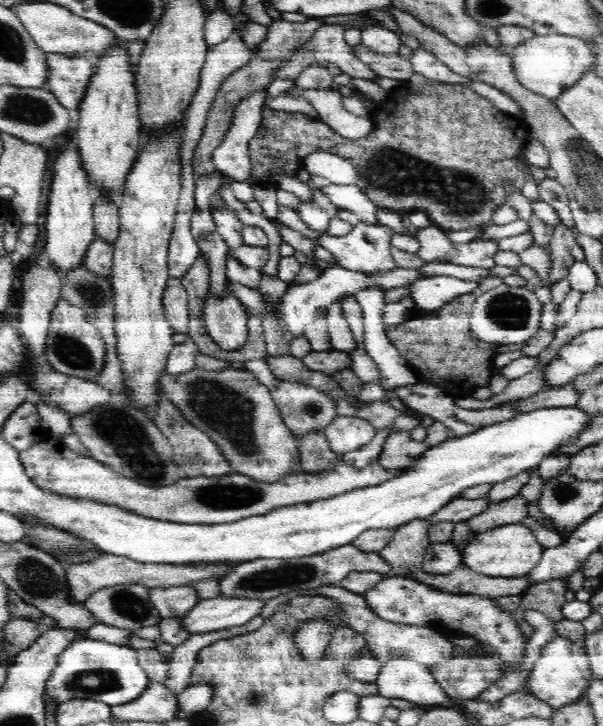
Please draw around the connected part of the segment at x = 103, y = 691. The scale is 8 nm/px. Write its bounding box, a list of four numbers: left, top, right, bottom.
[45,638,151,707]

